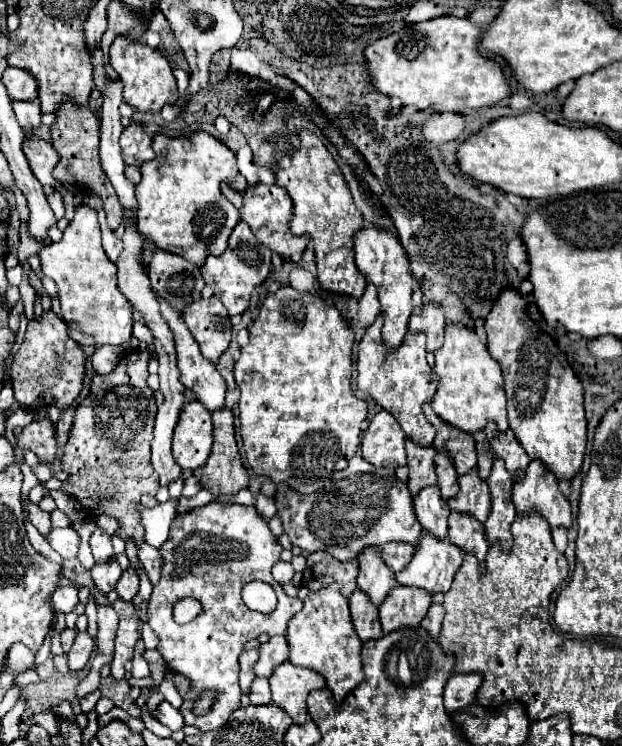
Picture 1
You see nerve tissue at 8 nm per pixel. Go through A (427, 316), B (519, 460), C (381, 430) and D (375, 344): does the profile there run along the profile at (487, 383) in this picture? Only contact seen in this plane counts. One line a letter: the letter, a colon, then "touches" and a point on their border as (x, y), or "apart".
A: touches (443, 337)
B: touches (496, 426)
C: apart
D: touches (437, 382)

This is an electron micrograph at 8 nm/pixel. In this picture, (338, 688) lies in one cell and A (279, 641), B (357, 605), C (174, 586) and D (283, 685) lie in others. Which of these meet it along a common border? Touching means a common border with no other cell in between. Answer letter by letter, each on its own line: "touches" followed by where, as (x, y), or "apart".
A: touches (288, 646)
B: touches (352, 621)
C: touches (292, 616)
D: touches (309, 668)

